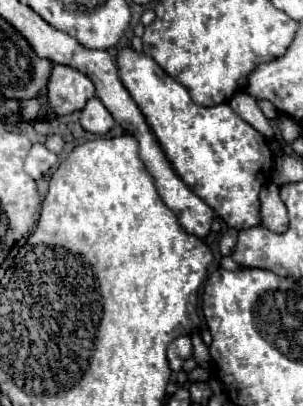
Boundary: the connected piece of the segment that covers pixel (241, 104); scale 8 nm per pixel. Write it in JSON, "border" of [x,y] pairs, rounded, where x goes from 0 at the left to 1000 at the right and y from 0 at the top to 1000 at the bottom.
{"border":[[[779,229],[779,234],[759,244],[759,264],[772,264],[772,273],[779,273],[805,298],[818,298],[851,328],[865,328],[884,347],[904,337],[904,318],[898,318],[891,298],[865,283],[865,273],[851,268],[845,249],[825,244],[825,234],[812,234],[812,229]]]}

